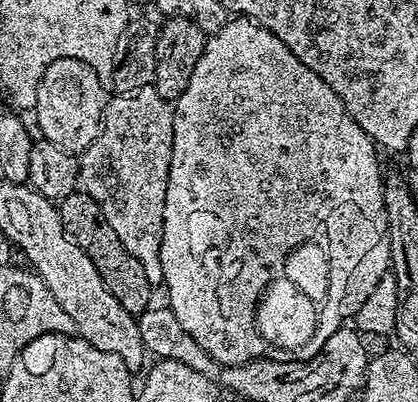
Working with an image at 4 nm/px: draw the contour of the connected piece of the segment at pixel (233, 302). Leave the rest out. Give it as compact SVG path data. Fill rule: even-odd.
M244 16L230 17L230 22L225 22L221 27L219 25L211 33L208 41L208 49L206 54L197 64L197 70L195 74L192 74L185 82L185 86L182 88L181 95L185 97L183 100L183 110L181 110L181 118L179 120L173 120L173 135L171 136L171 164L169 165L169 175L167 176L167 188L165 192L165 199L163 200L163 226L161 232L161 243L159 244L159 264L163 268L163 291L169 297L167 306L170 310L173 310L176 320L179 320L179 324L182 325L183 332L187 332L187 336L191 336L191 340L195 340L195 344L199 344L199 348L203 348L203 352L207 352L207 356L213 359L214 363L218 367L232 367L243 366L246 362L252 362L255 358L255 351L257 344L259 345L259 337L254 327L254 311L256 310L258 303L262 298L262 293L268 289L270 282L265 278L265 258L259 260L259 254L267 254L265 248L267 248L267 232L303 232L303 228L295 228L295 226L315 226L319 230L305 230L305 232L337 232L337 230L343 230L343 232L349 232L349 238L355 238L355 252L357 254L363 254L363 262L361 262L361 270L367 270L367 280L363 276L357 276L355 280L355 290L357 290L357 300L366 300L371 296L376 286L386 275L390 273L389 261L395 258L389 244L389 232L388 232L388 216L385 211L384 204L384 185L383 185L383 169L377 163L377 153L379 153L378 147L375 145L372 138L367 136L367 132L363 132L363 128L359 128L359 124L351 116L351 112L347 112L345 102L342 98L334 92L334 90L328 86L323 80L319 80L319 76L315 76L315 72L311 72L311 68L307 68L307 64L303 64L303 60L299 60L299 56L295 56L295 52L291 52L291 48L287 48L287 44L283 44L283 40L279 40L279 36L275 36L267 28L263 28L259 23L253 21L252 18L246 18ZM289 220L297 222L293 224L293 228L289 226Z

